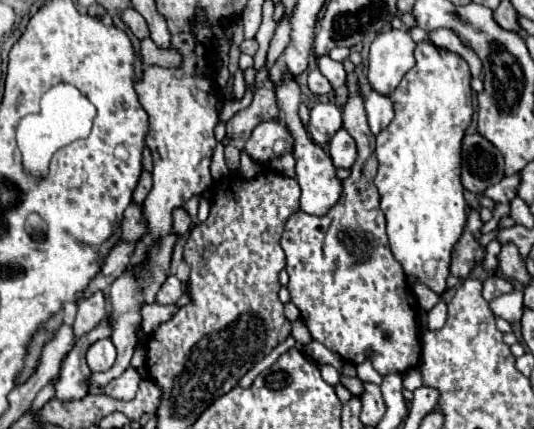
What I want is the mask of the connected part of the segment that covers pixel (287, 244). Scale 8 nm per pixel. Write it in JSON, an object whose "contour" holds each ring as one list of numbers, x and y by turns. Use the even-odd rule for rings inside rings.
{"contour":[[349,58,343,60,347,72,347,90,349,98,343,108,343,128,357,142,357,160,351,168,347,180,343,180,343,194,329,210,329,214,321,218,313,218,311,214,301,214,301,210,289,216,285,224,285,232,281,238,281,246,287,254,287,272,289,272,289,292,291,302,299,308,305,326,311,332,311,338,325,344,331,352,339,354,349,364,361,364,367,360,367,352,371,352,373,368,385,376,389,372,403,374,419,364,419,342,417,342,417,300,407,284,405,272,401,264,391,254,391,246,385,234,385,216,379,208,379,194,373,184,377,174,377,156,375,156,375,136,369,134,363,96,359,94,359,80,355,74,355,66]]}

